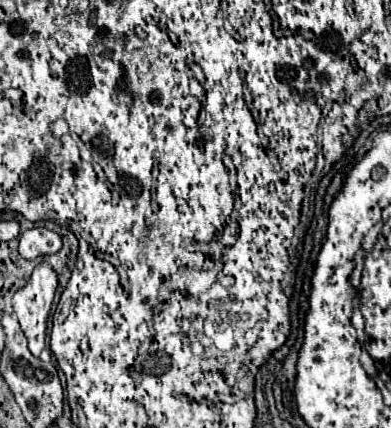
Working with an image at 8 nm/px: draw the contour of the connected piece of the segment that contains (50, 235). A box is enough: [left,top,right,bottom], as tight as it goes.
[19,228,61,260]

